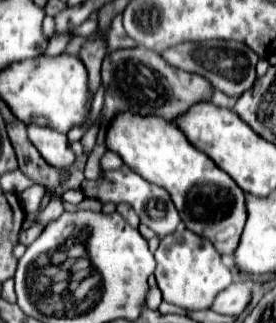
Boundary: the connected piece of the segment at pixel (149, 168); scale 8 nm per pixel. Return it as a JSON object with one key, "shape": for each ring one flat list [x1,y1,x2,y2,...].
{"shape":[[121,113,109,125,107,147,145,181,169,191,181,221,189,231,209,239,221,255,231,255,237,249,247,221,245,193,203,151,197,151,175,123,161,117]]}

